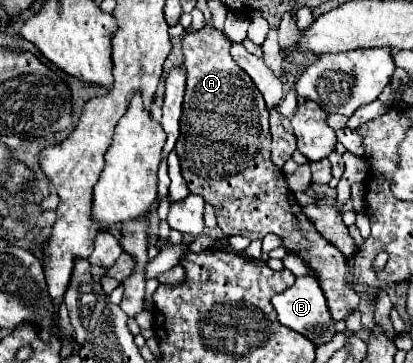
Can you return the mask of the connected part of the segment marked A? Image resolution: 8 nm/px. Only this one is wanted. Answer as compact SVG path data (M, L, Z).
M211 26L199 32L183 34L183 66L187 74L187 88L181 116L181 138L177 140L175 152L181 160L181 174L187 182L187 188L191 190L191 194L201 194L207 204L215 206L217 226L223 230L223 234L241 234L249 240L263 238L265 234L279 236L283 240L283 246L291 254L301 256L311 274L317 278L327 298L331 318L335 322L345 320L359 304L359 296L355 294L355 290L345 284L345 272L349 268L347 258L315 230L311 220L303 214L303 208L297 204L293 192L287 188L281 168L271 162L271 132L267 106L263 102L261 92L253 86L253 80L233 62L229 50L231 40Z

